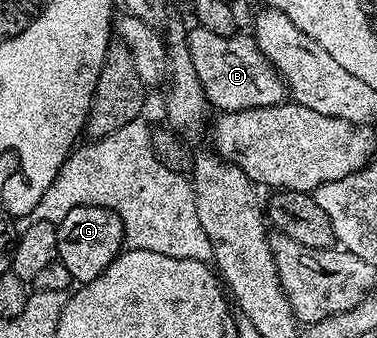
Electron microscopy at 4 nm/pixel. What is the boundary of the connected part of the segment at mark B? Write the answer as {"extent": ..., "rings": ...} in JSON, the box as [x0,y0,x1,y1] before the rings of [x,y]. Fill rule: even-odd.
{"extent":[185,25,287,111],"rings":[[[194,25],[186,33],[185,43],[191,52],[195,76],[199,76],[199,84],[203,84],[203,92],[214,111],[267,108],[286,101],[287,89],[284,79],[257,47],[255,38],[244,38],[243,34],[238,32],[230,38],[224,38],[215,36],[215,32],[207,32],[207,28],[199,25]]]}

